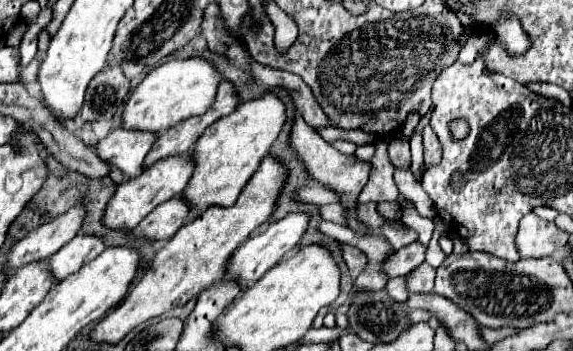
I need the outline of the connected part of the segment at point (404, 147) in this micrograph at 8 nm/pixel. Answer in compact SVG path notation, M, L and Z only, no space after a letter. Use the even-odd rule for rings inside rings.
M401 137L401 139L391 139L389 141L389 157L393 161L395 167L409 167L411 157L409 157L409 139Z

